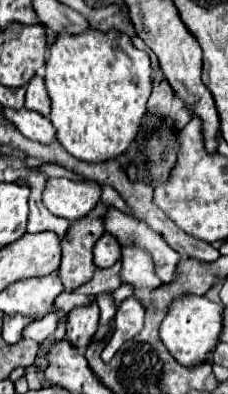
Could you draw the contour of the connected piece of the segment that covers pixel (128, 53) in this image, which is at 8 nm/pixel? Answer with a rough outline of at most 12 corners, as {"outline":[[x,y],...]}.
{"outline":[[59,32],[45,84],[59,142],[103,162],[135,140],[147,52]]}

